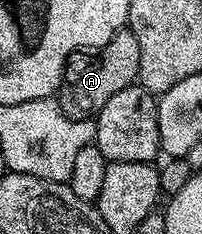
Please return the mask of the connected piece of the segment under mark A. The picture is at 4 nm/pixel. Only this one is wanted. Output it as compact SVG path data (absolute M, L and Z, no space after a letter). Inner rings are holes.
M123 27L101 49L70 54L70 60L66 62L64 84L56 100L72 119L87 120L91 115L97 114L104 107L104 103L108 103L108 99L116 95L116 91L124 91L124 87L135 84L139 71L140 43L136 43L136 35L129 27Z

